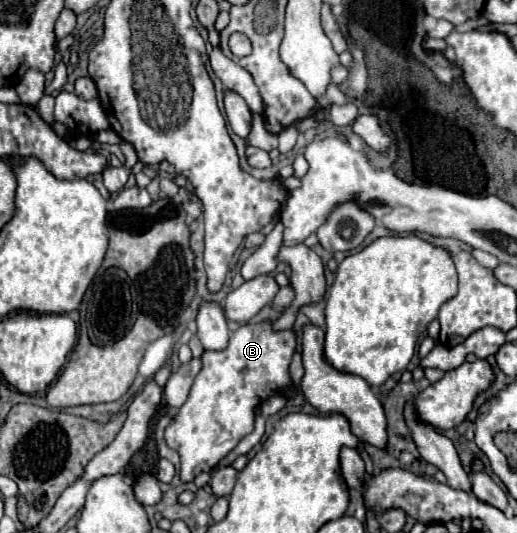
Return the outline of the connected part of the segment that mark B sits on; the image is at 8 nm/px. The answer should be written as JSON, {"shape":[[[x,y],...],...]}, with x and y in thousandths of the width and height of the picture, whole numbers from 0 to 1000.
{"shape":[[[528,600],[470,608],[458,615],[435,657],[397,657],[393,690],[373,717],[362,754],[346,765],[338,792],[319,807],[323,837],[350,856],[350,901],[373,904],[385,886],[408,886],[455,837],[489,811],[497,765],[524,743],[571,743],[574,728],[559,709],[559,679],[571,664],[574,630],[567,619],[528,619]]]}

